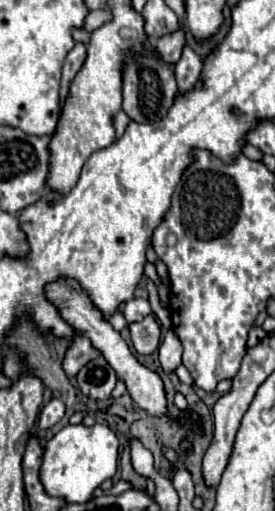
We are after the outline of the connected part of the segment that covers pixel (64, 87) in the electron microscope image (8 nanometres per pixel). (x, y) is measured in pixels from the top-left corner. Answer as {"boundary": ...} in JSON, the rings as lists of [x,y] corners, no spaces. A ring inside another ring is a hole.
{"boundary":[[[76,43],[76,47],[68,53],[66,61],[64,61],[64,69],[62,69],[62,85],[60,85],[60,109],[64,107],[68,95],[70,95],[70,85],[76,77],[76,73],[82,69],[86,61],[86,45]]]}

